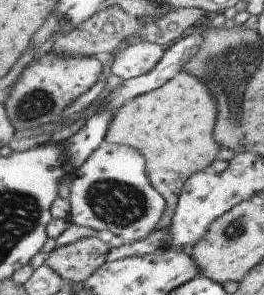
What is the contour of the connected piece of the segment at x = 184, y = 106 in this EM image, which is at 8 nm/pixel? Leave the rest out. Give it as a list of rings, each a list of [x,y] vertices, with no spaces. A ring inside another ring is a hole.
[[[182,71],[160,88],[134,97],[119,108],[111,120],[105,140],[126,144],[142,152],[147,158],[148,176],[152,184],[168,202],[162,220],[148,236],[170,225],[179,204],[180,192],[184,191],[188,180],[198,172],[210,169],[216,154],[223,148],[215,138],[219,116],[220,106],[206,84],[192,76],[192,73]]]

